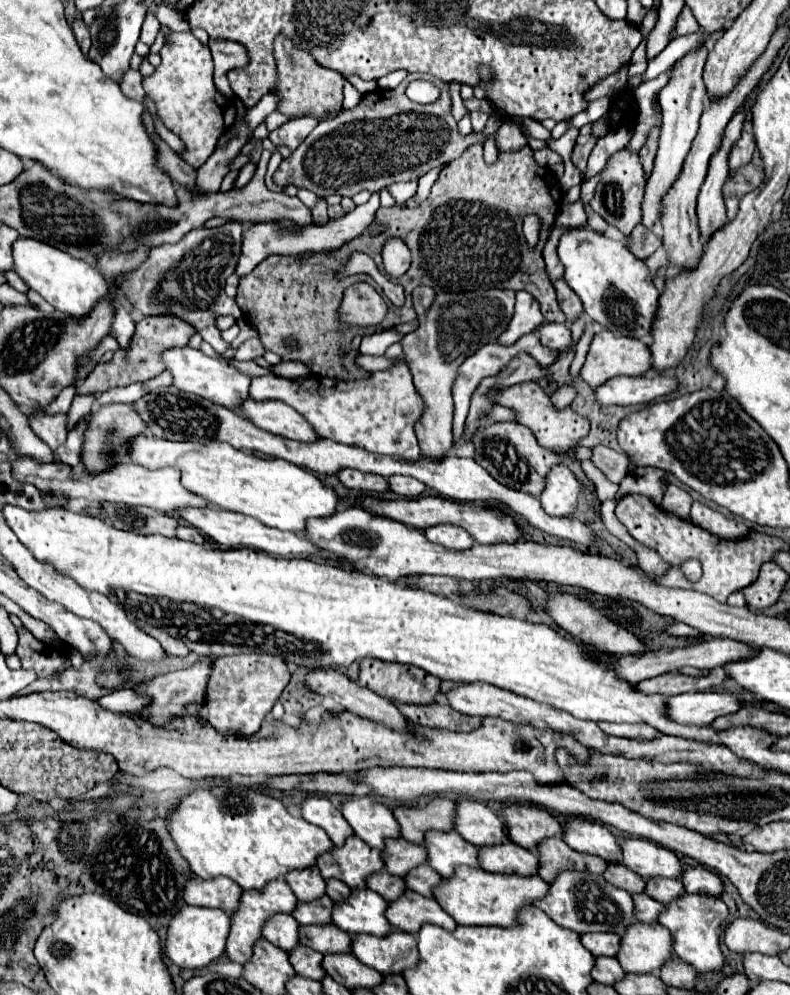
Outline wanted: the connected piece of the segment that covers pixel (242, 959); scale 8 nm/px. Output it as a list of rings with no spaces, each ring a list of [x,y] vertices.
[[[283,878],[279,882],[271,882],[271,886],[265,886],[263,890],[243,892],[241,908],[235,914],[231,914],[231,934],[229,934],[229,940],[227,940],[229,960],[237,962],[237,964],[247,964],[251,960],[255,942],[261,938],[261,930],[263,930],[267,918],[271,918],[275,914],[293,914],[297,904],[299,902],[297,902],[293,890],[287,886],[287,882]]]

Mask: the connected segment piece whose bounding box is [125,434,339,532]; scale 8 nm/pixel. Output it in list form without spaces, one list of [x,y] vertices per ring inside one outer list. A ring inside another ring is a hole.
[[[139,434],[129,440],[129,454],[125,460],[145,468],[173,466],[181,472],[181,484],[205,498],[211,506],[247,514],[277,530],[303,532],[307,518],[323,518],[337,512],[339,498],[323,482],[285,460],[263,460],[253,454],[241,452],[225,442],[171,442],[153,434]]]

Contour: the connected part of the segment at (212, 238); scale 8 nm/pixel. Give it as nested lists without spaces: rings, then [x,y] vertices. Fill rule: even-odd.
[[[229,220],[217,228],[191,230],[177,244],[161,244],[153,248],[147,262],[135,272],[117,278],[117,284],[121,292],[129,298],[129,302],[137,310],[141,310],[141,314],[175,314],[185,322],[191,322],[203,336],[203,340],[221,354],[231,344],[221,338],[221,330],[217,328],[215,320],[225,314],[241,316],[235,300],[225,296],[223,292],[227,276],[233,274],[233,268],[239,260],[241,232],[243,222],[237,220]]]

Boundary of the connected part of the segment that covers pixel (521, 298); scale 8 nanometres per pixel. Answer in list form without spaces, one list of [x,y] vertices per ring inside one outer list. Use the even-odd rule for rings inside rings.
[[[517,292],[517,304],[515,304],[515,314],[507,326],[507,330],[497,338],[499,344],[511,344],[519,340],[523,334],[529,334],[535,330],[535,326],[543,324],[543,316],[539,312],[539,302],[527,292]]]

